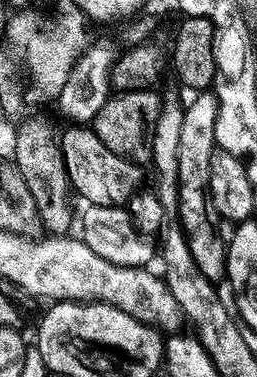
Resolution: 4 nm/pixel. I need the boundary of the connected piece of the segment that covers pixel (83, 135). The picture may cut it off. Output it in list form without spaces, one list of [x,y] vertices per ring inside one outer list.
[[[72,124],[63,133],[63,163],[67,178],[71,181],[71,188],[76,194],[84,197],[84,202],[93,205],[109,205],[123,203],[128,200],[127,189],[131,188],[135,181],[136,166],[123,157],[118,157],[96,135],[94,128],[84,127],[82,124]]]

